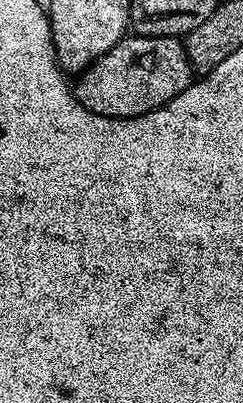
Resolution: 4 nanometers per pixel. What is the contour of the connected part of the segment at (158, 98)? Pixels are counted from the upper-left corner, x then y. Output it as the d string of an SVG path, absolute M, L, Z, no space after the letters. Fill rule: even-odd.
M125 35L74 81L78 103L103 117L137 117L168 105L194 80L183 40Z

